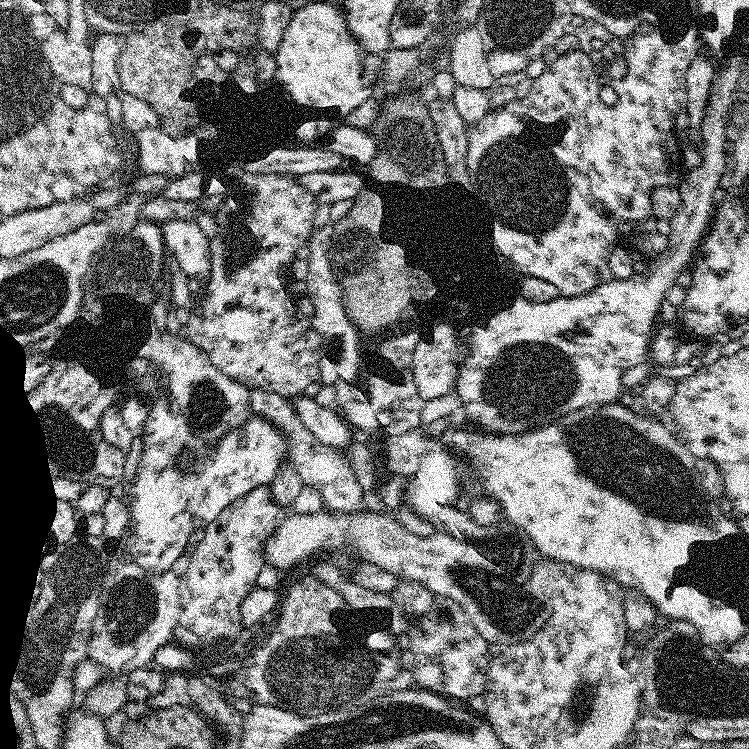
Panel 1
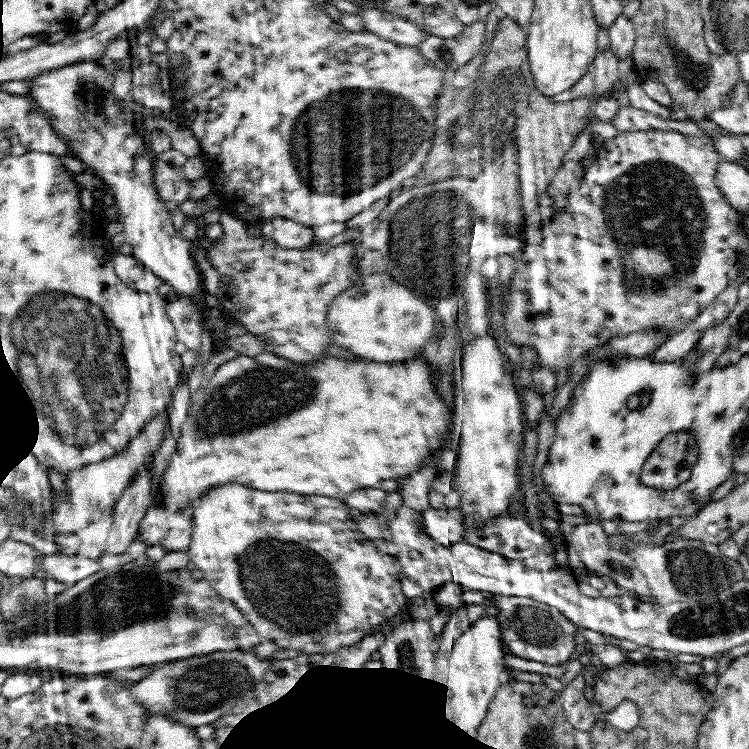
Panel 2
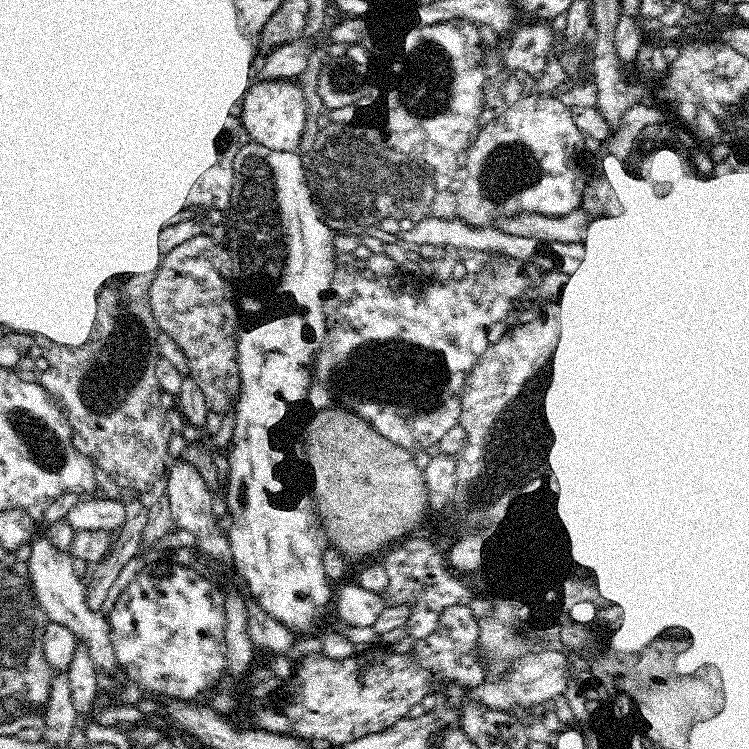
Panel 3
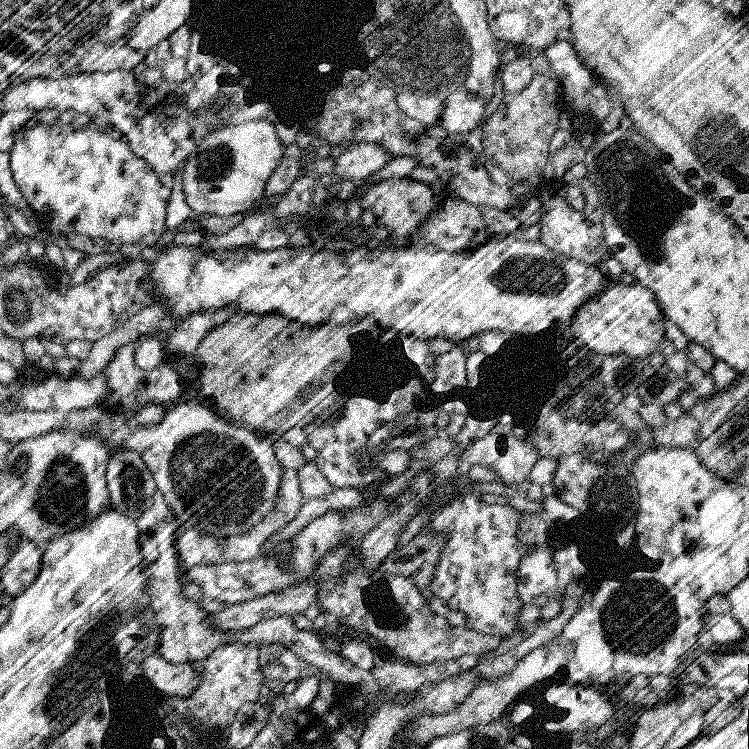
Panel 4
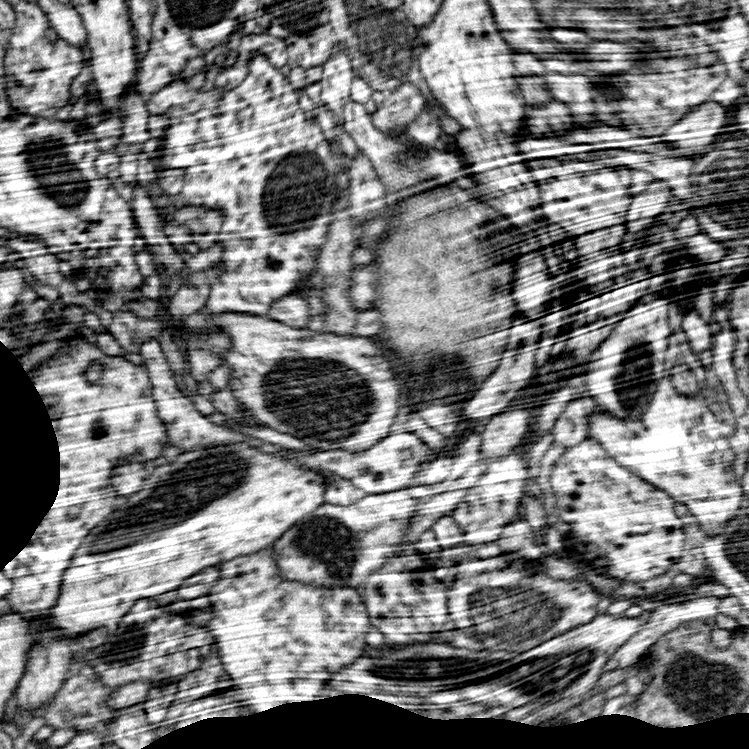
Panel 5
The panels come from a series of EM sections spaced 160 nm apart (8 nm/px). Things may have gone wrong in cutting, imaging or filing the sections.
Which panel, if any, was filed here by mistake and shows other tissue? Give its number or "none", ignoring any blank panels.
none

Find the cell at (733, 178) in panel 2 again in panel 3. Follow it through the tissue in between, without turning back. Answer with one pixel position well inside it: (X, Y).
(191, 404)

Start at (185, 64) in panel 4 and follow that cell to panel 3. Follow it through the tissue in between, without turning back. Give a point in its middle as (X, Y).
(100, 514)

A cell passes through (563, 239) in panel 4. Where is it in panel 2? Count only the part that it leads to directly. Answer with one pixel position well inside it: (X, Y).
(605, 7)

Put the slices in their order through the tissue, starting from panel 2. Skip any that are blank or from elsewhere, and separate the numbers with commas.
2, 1, 5, 4, 3

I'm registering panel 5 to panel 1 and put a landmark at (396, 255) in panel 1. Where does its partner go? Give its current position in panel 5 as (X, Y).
(466, 248)

